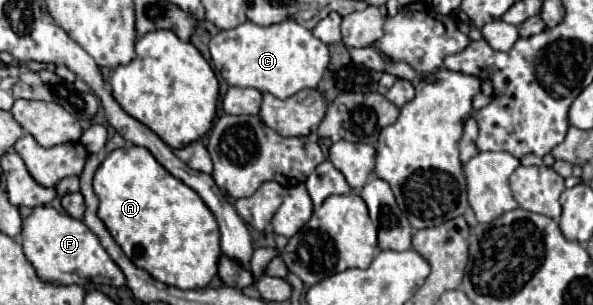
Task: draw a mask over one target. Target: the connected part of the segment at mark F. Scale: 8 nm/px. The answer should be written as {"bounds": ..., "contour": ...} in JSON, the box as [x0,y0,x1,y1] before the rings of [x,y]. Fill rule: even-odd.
{"bounds":[22,207,126,287],"contour":[[[36,207],[34,213],[24,219],[22,247],[38,277],[46,283],[84,287],[94,281],[108,281],[114,287],[126,287],[122,269],[106,253],[100,239],[82,221],[62,215],[52,207]]]}

